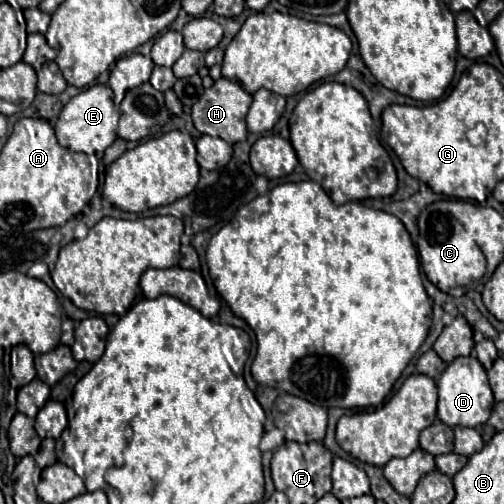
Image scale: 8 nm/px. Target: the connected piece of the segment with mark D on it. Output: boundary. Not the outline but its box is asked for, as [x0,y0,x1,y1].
[438,357,494,427]

